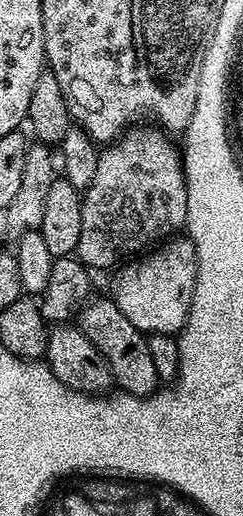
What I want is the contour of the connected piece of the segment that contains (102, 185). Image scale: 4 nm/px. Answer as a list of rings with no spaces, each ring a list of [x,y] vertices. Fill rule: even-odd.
[[[135,126],[122,133],[121,137],[103,147],[98,154],[96,174],[81,193],[80,242],[77,259],[87,268],[110,268],[121,265],[127,258],[145,253],[151,246],[181,233],[186,228],[188,214],[188,190],[186,170],[182,166],[182,152],[170,140],[163,129],[157,126]]]

